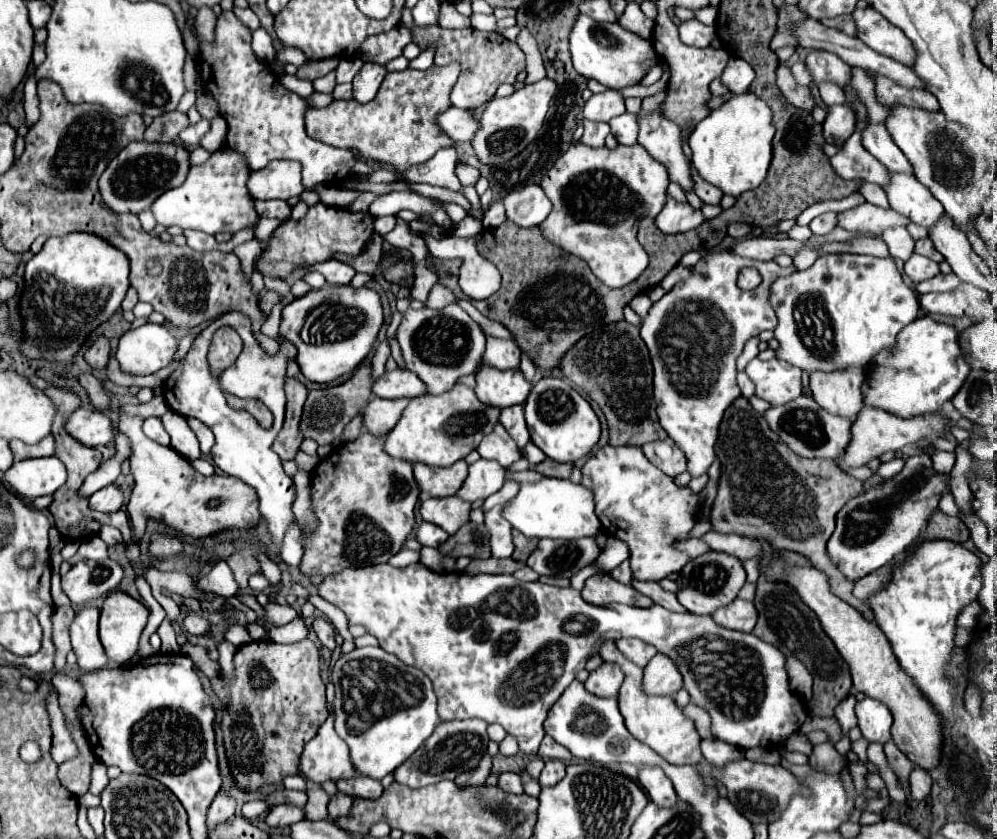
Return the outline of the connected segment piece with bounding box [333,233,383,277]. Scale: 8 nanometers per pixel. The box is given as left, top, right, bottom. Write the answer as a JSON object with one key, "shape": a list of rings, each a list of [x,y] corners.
{"shape":[[[373,235],[371,241],[367,243],[367,247],[361,251],[361,255],[353,257],[353,255],[333,255],[337,261],[343,261],[347,265],[351,265],[355,271],[367,273],[371,277],[379,275],[379,263],[381,263],[381,255],[383,253],[383,237],[381,235]]]}

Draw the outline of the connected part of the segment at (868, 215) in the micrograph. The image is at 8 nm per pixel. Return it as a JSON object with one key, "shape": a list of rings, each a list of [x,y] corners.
{"shape":[[[863,203],[855,209],[839,213],[839,227],[847,231],[871,231],[875,235],[881,235],[887,227],[893,225],[907,225],[909,219],[899,217],[893,209],[881,209],[871,203]]]}

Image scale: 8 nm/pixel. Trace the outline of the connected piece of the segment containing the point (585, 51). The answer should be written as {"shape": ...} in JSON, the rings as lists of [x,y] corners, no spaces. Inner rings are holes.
{"shape":[[[579,13],[573,23],[573,29],[569,33],[569,45],[575,71],[587,79],[599,81],[609,89],[621,89],[639,83],[649,71],[651,61],[657,59],[649,41],[623,29],[619,23],[601,23],[583,13]]]}

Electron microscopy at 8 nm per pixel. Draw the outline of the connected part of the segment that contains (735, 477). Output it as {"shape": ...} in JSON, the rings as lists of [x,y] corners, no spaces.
{"shape":[[[739,397],[723,415],[723,423],[719,427],[719,439],[715,445],[715,453],[721,461],[721,479],[719,479],[719,493],[713,501],[709,521],[713,531],[725,533],[725,535],[743,535],[753,539],[767,539],[773,543],[773,547],[779,547],[783,551],[795,551],[809,559],[815,567],[825,571],[829,575],[831,591],[855,607],[865,619],[875,621],[871,607],[863,601],[859,601],[853,595],[853,583],[831,563],[827,555],[827,541],[835,529],[835,513],[847,499],[853,499],[863,491],[863,483],[843,471],[839,471],[837,463],[831,459],[803,459],[795,455],[793,451],[787,451],[787,445],[779,441],[779,437],[767,427],[765,419],[749,405],[745,397]]]}

